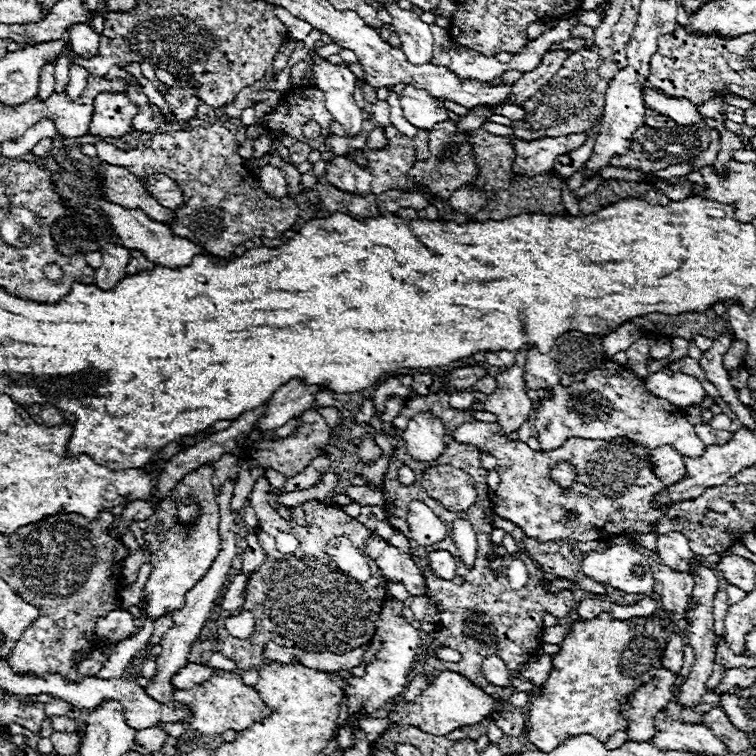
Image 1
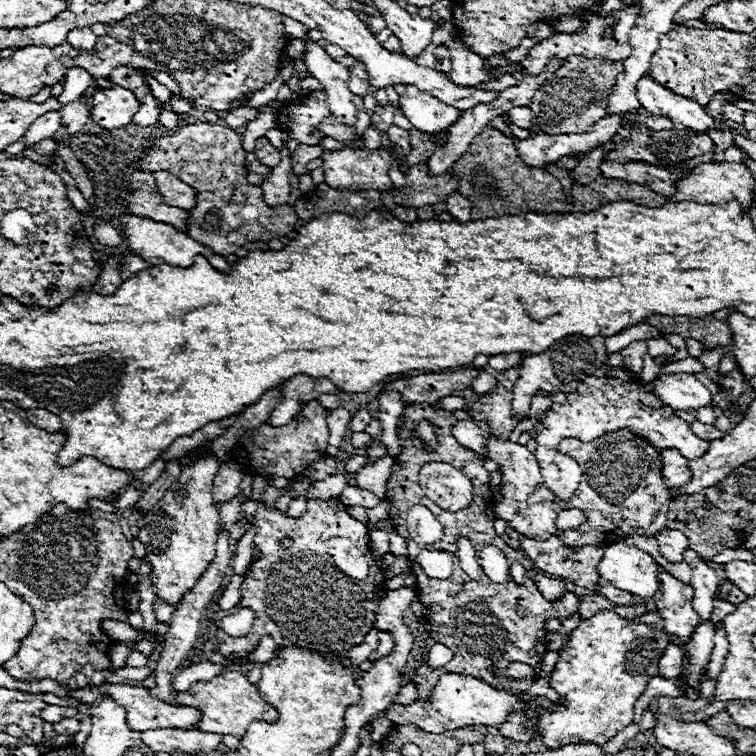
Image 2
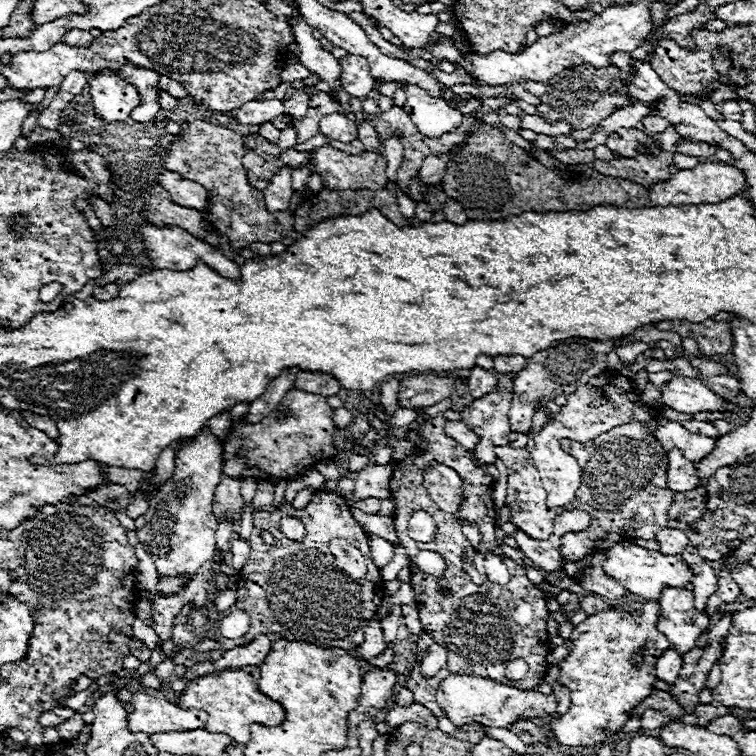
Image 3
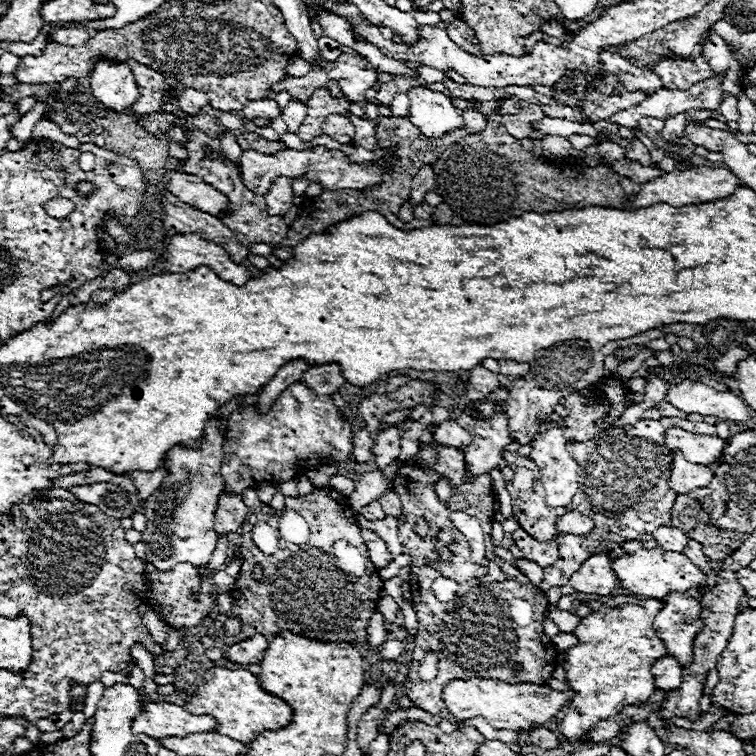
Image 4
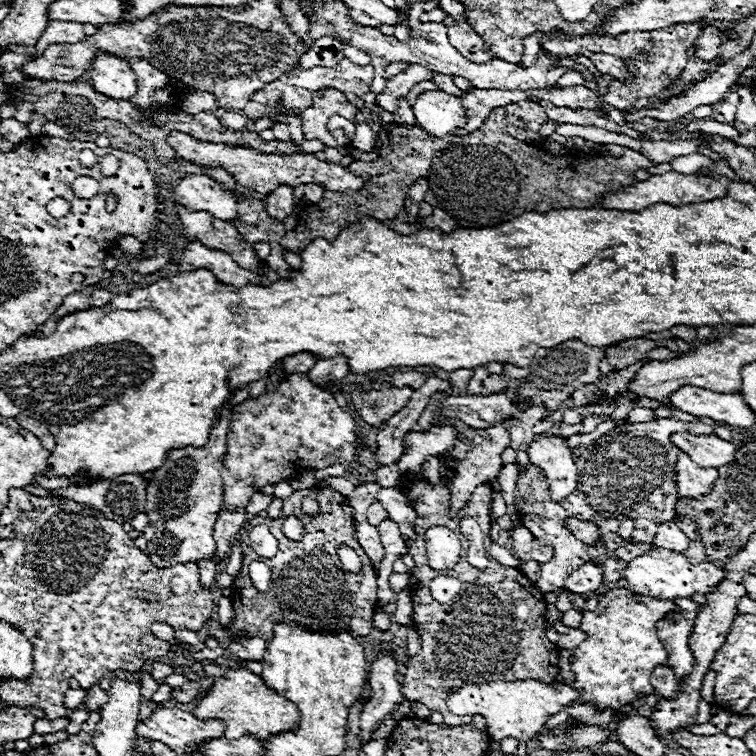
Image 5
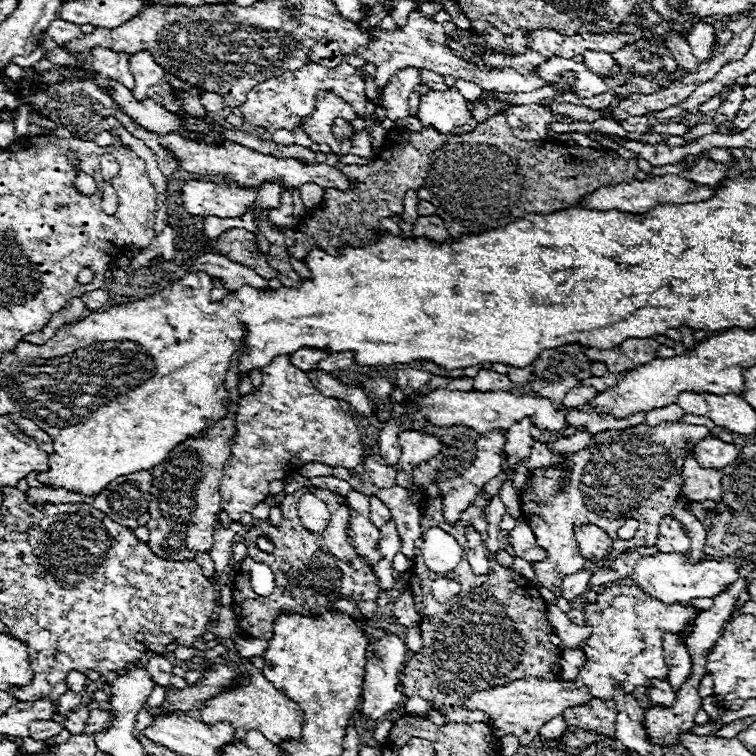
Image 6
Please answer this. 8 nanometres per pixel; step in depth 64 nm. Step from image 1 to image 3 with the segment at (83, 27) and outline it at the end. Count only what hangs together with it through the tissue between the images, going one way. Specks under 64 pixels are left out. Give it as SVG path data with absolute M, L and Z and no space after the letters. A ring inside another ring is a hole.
M68 30L64 36L62 36L62 42L68 44L68 46L88 46L92 42L92 34L88 30Z

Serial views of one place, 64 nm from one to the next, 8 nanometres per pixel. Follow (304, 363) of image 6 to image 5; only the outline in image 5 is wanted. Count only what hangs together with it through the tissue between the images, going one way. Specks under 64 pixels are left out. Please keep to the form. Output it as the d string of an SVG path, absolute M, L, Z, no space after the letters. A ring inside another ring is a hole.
M300 352L300 354L288 356L288 358L284 360L284 372L286 372L286 374L292 374L292 372L302 372L302 374L306 374L316 362L318 362L318 358L316 358L314 354Z

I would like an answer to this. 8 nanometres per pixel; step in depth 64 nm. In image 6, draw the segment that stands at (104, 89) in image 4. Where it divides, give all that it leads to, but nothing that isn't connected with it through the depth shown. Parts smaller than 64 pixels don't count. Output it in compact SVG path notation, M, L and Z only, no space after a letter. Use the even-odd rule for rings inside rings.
M96 46L92 50L92 68L96 72L96 84L100 88L108 86L108 78L116 78L118 82L122 82L124 86L128 86L130 90L134 88L134 76L128 70L128 54L126 52L114 52L114 50L104 50L100 46Z

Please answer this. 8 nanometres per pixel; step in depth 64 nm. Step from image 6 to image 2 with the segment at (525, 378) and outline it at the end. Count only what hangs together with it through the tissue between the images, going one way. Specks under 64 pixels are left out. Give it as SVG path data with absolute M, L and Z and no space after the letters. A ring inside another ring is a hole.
M514 352L514 354L496 354L496 356L490 356L488 360L488 366L498 370L498 372L506 372L510 368L516 368L522 364L522 354Z

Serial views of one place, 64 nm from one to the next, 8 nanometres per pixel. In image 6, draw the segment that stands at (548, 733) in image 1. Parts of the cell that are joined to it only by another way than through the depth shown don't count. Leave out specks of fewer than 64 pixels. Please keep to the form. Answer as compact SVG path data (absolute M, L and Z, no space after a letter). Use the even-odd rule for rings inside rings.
M638 586L604 588L594 604L586 604L586 626L592 626L592 636L584 640L586 664L578 674L576 684L588 686L590 694L600 700L612 700L614 684L620 682L626 692L636 686L648 686L648 680L664 680L664 658L660 654L664 634L678 634L682 640L690 636L692 622L700 608L692 604L668 606L648 596Z

